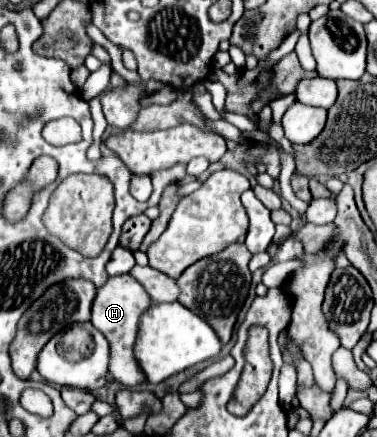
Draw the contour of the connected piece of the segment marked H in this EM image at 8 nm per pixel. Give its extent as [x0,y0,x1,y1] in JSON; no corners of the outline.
[92,275,150,387]

